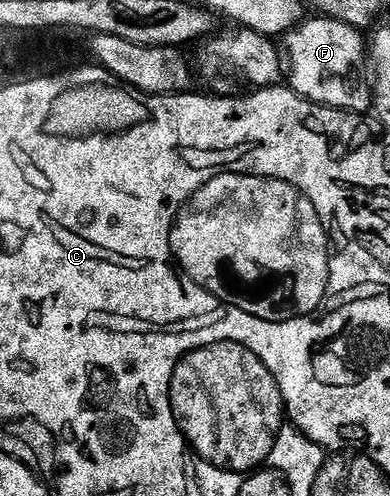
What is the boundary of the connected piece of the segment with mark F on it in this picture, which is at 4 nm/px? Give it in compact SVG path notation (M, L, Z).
M324 16L306 17L283 35L285 62L289 65L288 89L300 98L336 110L365 114L371 106L371 86L365 83L367 38L358 27Z

